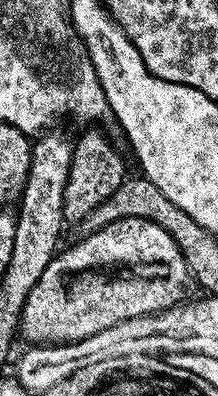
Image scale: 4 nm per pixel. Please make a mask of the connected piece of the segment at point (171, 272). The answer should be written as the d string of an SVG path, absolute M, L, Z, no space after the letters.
M128 217L127 219L119 219L94 233L86 232L84 236L85 238L78 245L73 245L70 249L62 248L58 252L47 267L47 271L43 271L39 283L35 283L31 295L27 295L27 303L21 312L19 333L22 338L25 336L29 343L72 343L82 341L107 327L115 327L115 323L123 323L136 317L148 317L150 313L159 313L162 309L169 309L173 305L179 305L190 296L189 288L194 288L195 285L193 273L183 259L183 251L179 251L179 243L175 243L173 236L165 231L163 227L159 227L159 223L151 223L151 219L146 217Z

